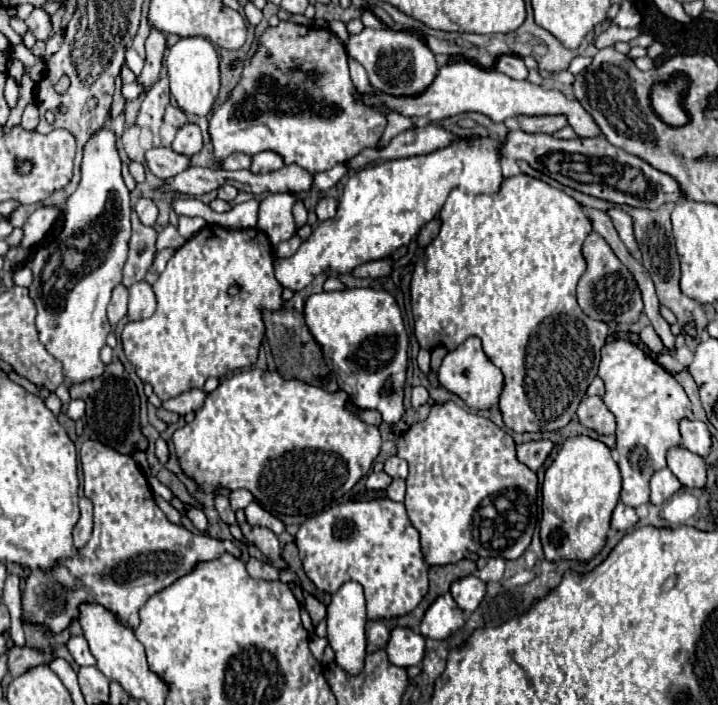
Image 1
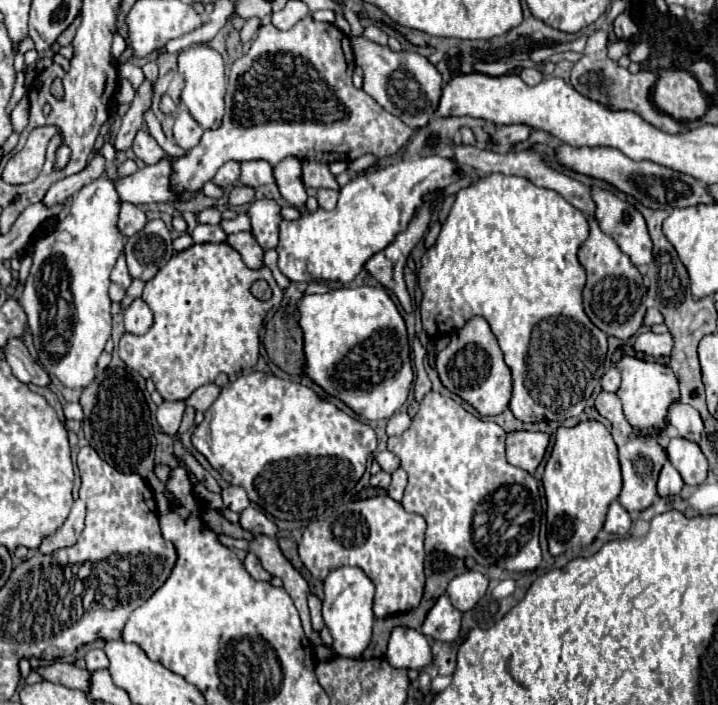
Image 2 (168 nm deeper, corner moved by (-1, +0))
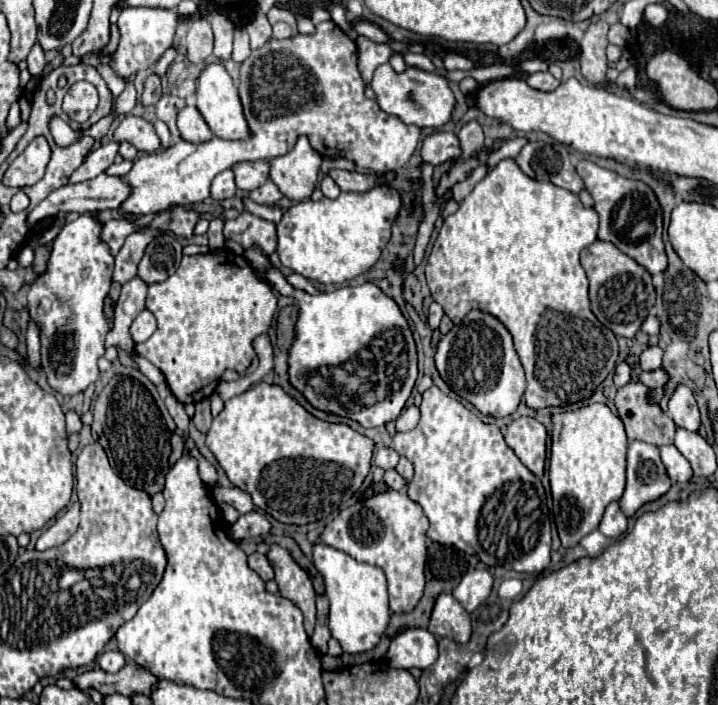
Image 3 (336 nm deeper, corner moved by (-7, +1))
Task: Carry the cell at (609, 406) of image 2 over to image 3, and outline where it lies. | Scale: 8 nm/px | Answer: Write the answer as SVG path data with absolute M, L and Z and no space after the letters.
M630 381L628 385L620 387L614 401L618 407L618 417L624 421L630 441L640 439L658 447L670 445L674 441L676 423L666 413L664 433L664 411L650 397L650 391L644 387L644 383Z

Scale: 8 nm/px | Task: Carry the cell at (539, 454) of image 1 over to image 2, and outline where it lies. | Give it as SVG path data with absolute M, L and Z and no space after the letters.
M510 432L506 438L508 462L534 474L542 462L550 436L544 432Z

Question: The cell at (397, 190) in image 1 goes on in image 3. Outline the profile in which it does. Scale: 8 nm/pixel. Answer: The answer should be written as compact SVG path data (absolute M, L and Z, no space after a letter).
M374 187L366 193L342 193L338 199L304 199L294 203L276 225L278 255L284 267L324 285L340 285L368 271L386 247L402 199L394 187Z

